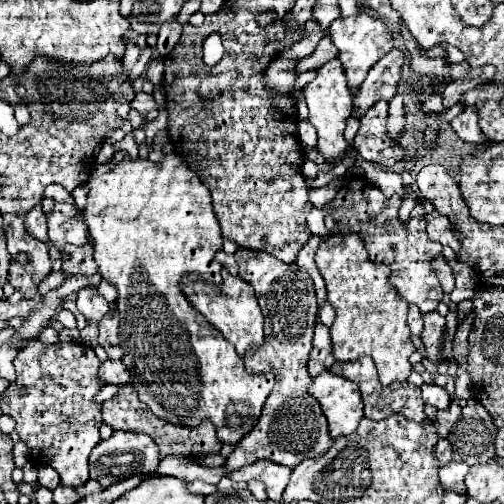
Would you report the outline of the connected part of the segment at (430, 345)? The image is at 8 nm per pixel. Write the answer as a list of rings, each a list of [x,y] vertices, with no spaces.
[[[437,311],[423,314],[424,328],[420,339],[426,347],[426,359],[432,363],[440,363],[446,359],[444,353],[444,333],[446,333],[446,317]]]

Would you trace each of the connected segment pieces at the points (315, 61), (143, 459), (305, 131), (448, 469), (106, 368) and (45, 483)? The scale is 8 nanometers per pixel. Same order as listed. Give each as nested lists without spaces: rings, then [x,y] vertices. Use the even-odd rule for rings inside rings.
[[[324,37],[324,39],[318,43],[318,47],[316,47],[316,51],[314,51],[312,55],[300,59],[300,63],[298,63],[298,73],[310,71],[310,69],[320,69],[324,63],[328,63],[328,59],[334,59],[334,57],[338,57],[338,51],[336,51],[334,43],[332,43],[328,37]]]
[[[114,431],[110,439],[100,441],[92,455],[90,455],[90,477],[100,481],[102,487],[110,487],[116,481],[134,477],[134,475],[148,475],[154,473],[160,465],[160,449],[154,443],[150,435],[144,433],[126,433],[126,431]]]
[[[308,119],[298,121],[298,135],[300,135],[300,143],[304,147],[316,147],[316,129],[312,127],[312,123]]]
[[[450,461],[440,467],[440,483],[450,491],[458,491],[458,493],[466,491],[464,475],[466,475],[466,463]]]
[[[106,359],[102,363],[98,377],[104,379],[106,383],[112,383],[112,385],[118,385],[118,387],[130,383],[130,371],[126,369],[126,365],[122,361],[112,361],[112,359]]]
[[[42,467],[38,471],[38,485],[46,489],[56,489],[60,485],[60,475],[52,467]]]

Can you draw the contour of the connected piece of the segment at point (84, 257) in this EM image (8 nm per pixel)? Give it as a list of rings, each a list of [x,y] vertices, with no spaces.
[[[86,245],[86,247],[66,247],[66,251],[62,253],[62,269],[64,269],[64,275],[66,275],[66,277],[86,275],[86,277],[94,283],[92,289],[100,283],[100,273],[98,273],[96,261],[92,261],[92,245]]]

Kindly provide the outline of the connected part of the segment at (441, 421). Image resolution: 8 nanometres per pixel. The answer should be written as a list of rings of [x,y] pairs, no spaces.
[[[452,403],[450,409],[446,409],[446,411],[438,411],[438,417],[436,417],[436,421],[434,421],[434,425],[438,427],[438,435],[440,435],[440,437],[448,437],[452,425],[460,419],[461,414],[462,409],[460,409],[460,405],[456,405],[456,403]]]

